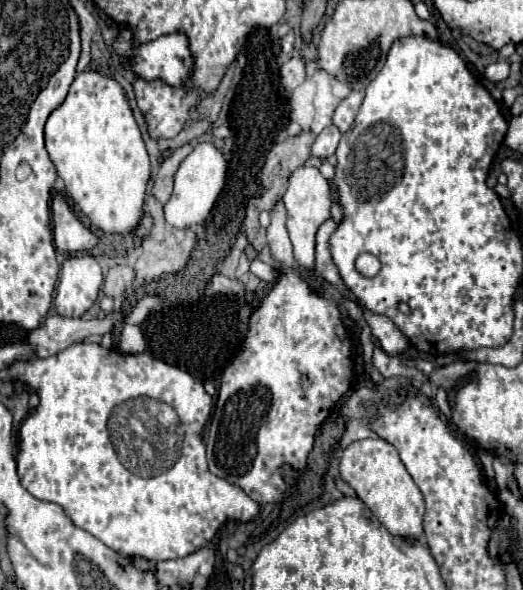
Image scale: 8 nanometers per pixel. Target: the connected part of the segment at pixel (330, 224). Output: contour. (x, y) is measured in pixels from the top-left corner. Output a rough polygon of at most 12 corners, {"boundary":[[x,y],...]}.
{"boundary":[[327,219],[317,231],[315,273],[333,283],[339,293],[351,291],[339,277],[329,253],[329,237],[337,221]]}

